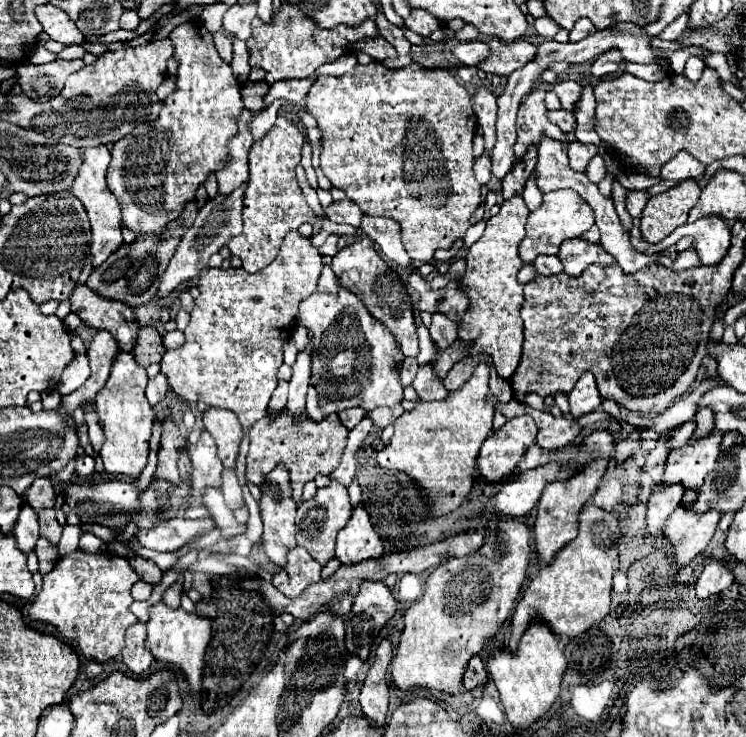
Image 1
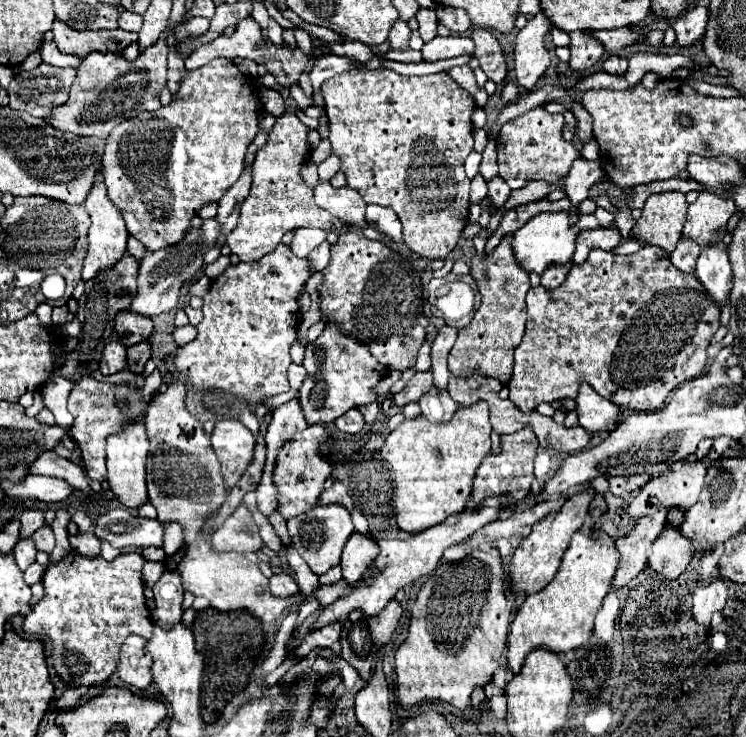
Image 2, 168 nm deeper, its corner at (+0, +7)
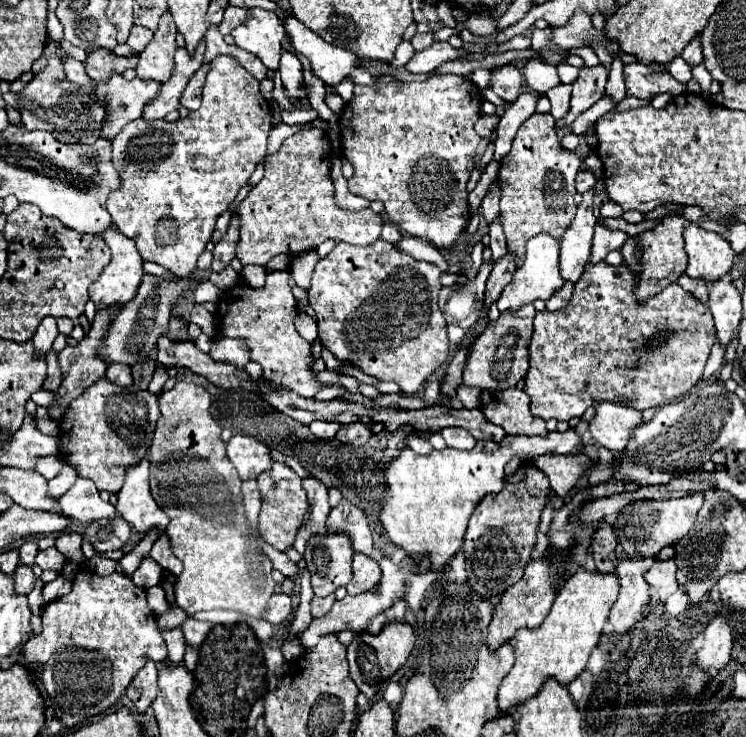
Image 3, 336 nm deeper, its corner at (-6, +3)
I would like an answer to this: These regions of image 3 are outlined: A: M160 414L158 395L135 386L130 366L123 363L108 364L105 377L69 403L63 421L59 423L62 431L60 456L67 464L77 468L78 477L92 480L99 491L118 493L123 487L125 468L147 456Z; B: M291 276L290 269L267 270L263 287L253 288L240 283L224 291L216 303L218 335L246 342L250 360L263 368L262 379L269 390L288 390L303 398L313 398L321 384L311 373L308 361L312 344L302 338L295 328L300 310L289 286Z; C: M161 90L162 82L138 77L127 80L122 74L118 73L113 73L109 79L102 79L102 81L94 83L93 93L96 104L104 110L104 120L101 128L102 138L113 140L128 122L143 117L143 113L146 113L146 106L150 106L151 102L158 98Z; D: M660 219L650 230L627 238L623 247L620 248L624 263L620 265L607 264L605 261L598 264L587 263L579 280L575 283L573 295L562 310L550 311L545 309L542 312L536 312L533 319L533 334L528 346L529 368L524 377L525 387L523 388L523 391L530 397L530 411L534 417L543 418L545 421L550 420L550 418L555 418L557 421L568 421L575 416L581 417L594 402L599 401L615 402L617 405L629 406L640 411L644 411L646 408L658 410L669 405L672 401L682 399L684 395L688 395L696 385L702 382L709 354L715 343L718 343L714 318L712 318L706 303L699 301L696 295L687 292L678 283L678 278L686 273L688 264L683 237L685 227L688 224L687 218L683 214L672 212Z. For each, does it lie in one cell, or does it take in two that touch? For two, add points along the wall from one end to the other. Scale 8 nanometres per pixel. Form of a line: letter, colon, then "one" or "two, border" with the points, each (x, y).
A: two, border (105, 376), (111, 382), (119, 385), (133, 384)
B: one
C: one
D: two, border (623, 264), (632, 268), (638, 274), (635, 296), (640, 301), (673, 281), (677, 282)

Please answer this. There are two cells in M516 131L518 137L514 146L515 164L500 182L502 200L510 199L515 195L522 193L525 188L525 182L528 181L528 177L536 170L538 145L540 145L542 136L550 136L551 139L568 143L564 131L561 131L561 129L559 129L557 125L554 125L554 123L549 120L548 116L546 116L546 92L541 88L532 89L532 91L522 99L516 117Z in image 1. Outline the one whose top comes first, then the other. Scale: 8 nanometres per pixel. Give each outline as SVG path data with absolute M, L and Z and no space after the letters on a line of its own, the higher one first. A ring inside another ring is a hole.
M541 88L532 89L522 99L516 117L516 131L518 137L514 146L515 161L521 160L531 146L540 145L544 135L568 143L564 131L546 116L546 92Z
M533 145L528 148L521 160L515 161L513 168L507 172L505 178L502 179L500 193L502 200L510 199L517 194L522 193L525 188L525 182L528 177L536 170L538 161L538 146Z

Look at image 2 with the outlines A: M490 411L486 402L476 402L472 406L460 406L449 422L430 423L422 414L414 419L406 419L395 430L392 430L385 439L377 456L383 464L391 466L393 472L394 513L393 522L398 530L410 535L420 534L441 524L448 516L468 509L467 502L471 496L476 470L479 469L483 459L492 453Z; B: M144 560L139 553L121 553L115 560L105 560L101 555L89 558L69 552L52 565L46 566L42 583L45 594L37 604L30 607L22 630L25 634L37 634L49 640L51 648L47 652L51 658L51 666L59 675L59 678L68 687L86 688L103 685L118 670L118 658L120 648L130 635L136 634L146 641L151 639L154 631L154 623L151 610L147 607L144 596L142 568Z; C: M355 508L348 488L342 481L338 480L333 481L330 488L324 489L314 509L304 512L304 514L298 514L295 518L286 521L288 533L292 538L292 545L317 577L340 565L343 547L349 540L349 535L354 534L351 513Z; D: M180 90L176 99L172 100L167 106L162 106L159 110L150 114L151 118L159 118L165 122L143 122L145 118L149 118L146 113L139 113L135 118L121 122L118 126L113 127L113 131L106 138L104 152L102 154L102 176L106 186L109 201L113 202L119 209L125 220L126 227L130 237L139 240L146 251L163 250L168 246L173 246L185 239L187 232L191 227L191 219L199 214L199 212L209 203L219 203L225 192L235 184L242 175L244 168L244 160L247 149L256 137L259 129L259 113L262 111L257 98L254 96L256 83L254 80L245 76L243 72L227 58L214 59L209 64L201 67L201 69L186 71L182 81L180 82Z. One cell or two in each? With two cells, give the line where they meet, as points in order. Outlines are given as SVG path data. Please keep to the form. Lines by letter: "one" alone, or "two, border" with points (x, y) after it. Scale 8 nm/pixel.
A: one
B: one
C: two, border (318, 503), (339, 504), (350, 513)
D: one

